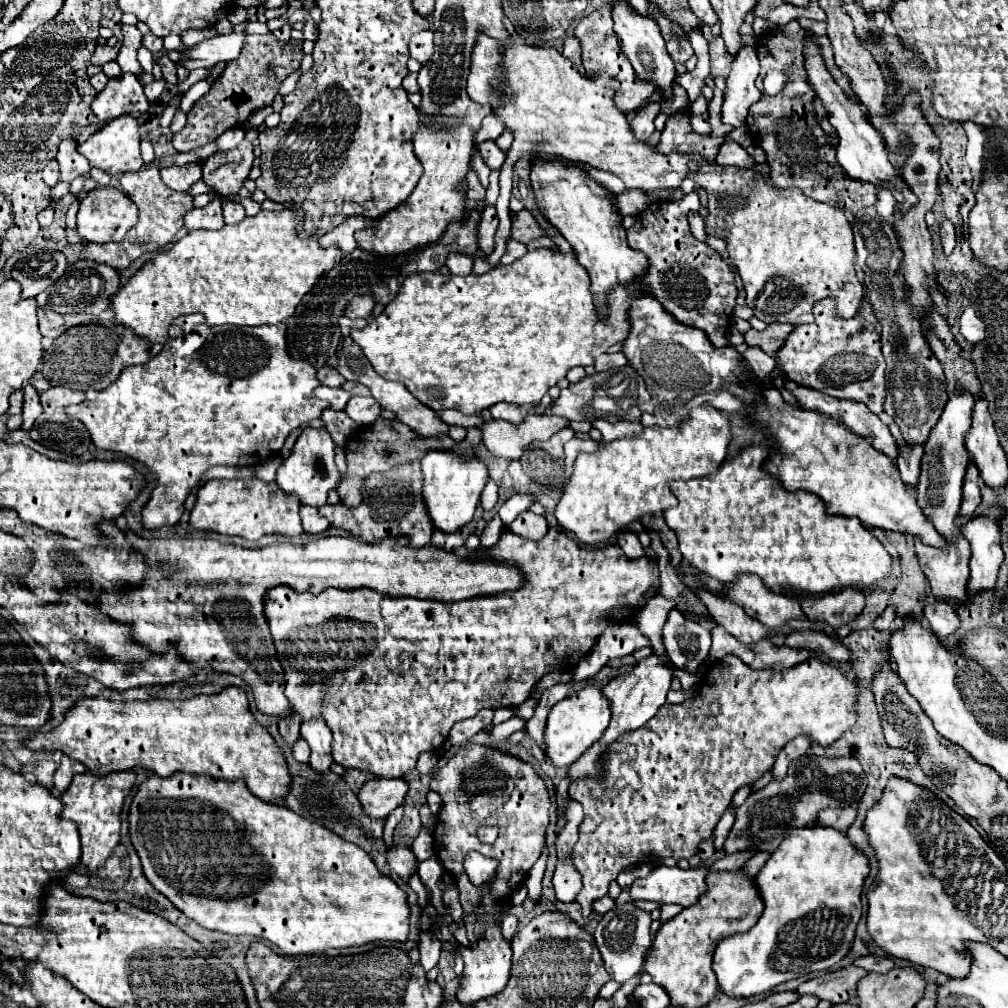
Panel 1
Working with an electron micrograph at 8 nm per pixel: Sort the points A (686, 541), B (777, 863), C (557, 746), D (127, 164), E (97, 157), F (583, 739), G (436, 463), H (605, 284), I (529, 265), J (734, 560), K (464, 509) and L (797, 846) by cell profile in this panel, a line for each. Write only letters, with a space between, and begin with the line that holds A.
A J
B L
C F
D E
G K
H
I

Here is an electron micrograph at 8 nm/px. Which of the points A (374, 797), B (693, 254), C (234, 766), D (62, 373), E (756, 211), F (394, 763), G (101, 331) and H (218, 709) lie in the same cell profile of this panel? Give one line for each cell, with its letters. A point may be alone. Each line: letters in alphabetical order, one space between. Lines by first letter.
A
B
C H
D G
E
F

